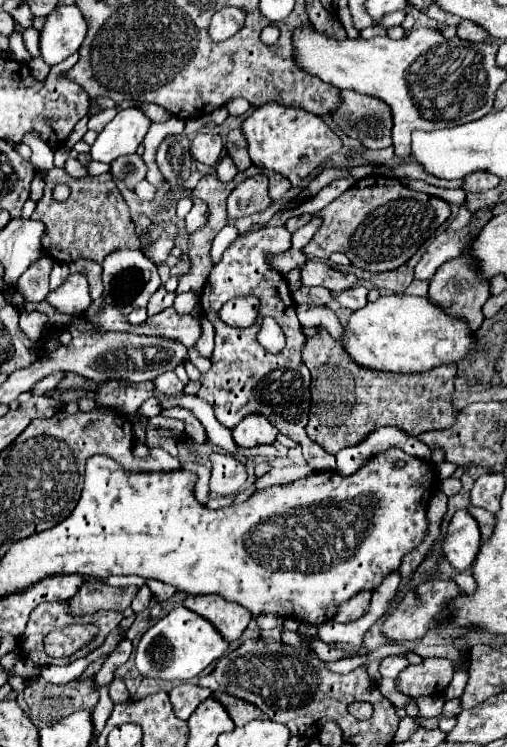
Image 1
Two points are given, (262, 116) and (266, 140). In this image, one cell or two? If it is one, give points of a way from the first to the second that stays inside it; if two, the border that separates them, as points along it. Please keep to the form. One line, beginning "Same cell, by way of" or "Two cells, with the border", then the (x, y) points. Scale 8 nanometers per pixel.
Same cell, by way of (259, 123), (266, 132)

